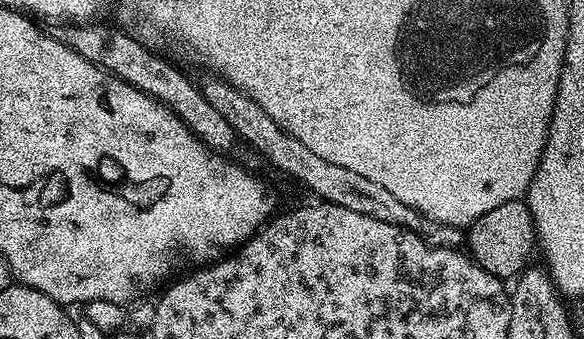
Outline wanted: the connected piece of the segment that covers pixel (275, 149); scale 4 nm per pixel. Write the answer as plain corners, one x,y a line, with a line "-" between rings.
207,76
206,82
201,82
202,94
210,100
212,107
228,119
228,123
242,141
248,141
254,148
259,149
276,168
290,176
295,177
306,189
315,193
319,202
336,207
348,207
348,211
356,211
359,215
369,215
372,219
380,219
380,223
392,223
404,227
408,231
420,234
431,245
443,245
449,249
458,249
463,244
464,233
459,226
445,225
436,219
432,219
426,213
416,211
416,207
408,207
408,203
400,203
396,195
387,191
381,183
375,183
373,179
367,179
348,167
340,167
337,163
330,163
328,159
322,159
316,155
316,151
310,151
300,139
290,137
282,128
256,103
251,97
246,96
228,81
223,81
221,76

